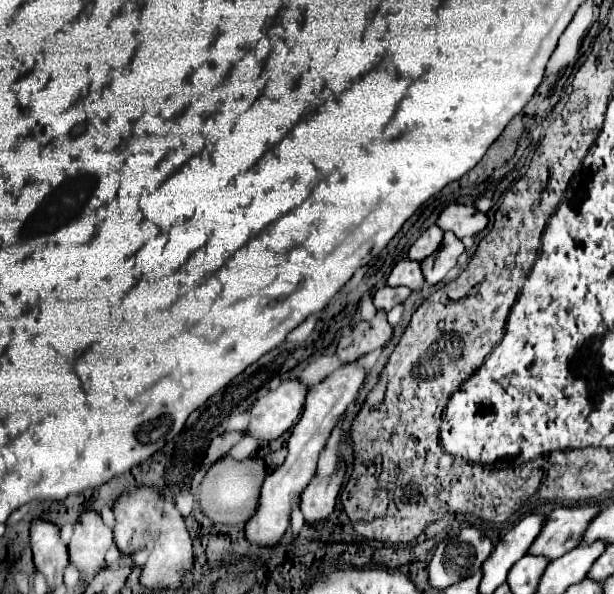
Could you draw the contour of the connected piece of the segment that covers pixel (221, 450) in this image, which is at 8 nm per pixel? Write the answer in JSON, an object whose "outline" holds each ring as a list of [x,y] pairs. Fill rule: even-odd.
{"outline":[[[231,431],[231,433],[223,433],[223,435],[215,437],[213,443],[209,445],[209,451],[207,451],[207,457],[205,457],[203,465],[205,465],[205,463],[211,463],[211,461],[217,461],[219,457],[227,455],[229,449],[243,439],[243,435],[245,435],[243,431]]]}

